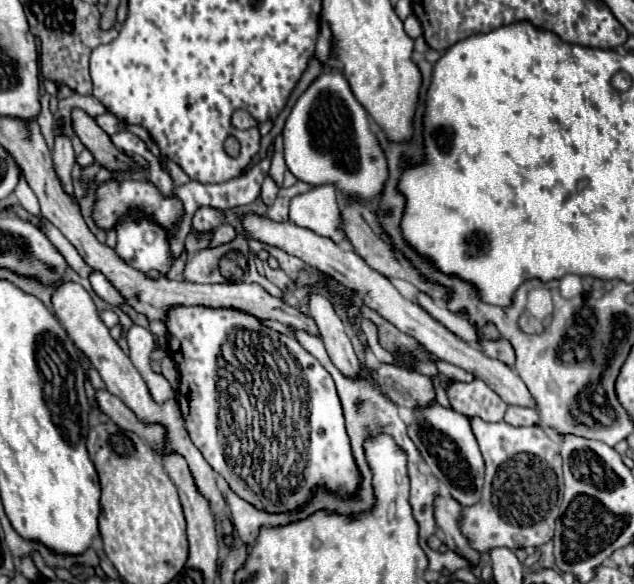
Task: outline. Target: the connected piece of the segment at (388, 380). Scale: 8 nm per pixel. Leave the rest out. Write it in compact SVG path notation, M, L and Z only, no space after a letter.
M379 364L377 382L397 406L425 408L435 402L433 380L419 372L409 372L391 364Z

